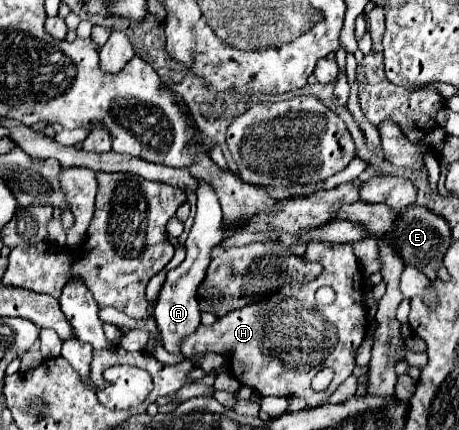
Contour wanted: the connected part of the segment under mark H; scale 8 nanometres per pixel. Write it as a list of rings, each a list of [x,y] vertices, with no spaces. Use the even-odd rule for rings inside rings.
[[[313,241],[307,245],[301,259],[307,259],[307,263],[319,263],[323,267],[321,275],[307,283],[291,283],[281,291],[275,291],[275,295],[263,295],[257,303],[249,303],[243,309],[217,317],[213,325],[199,325],[195,333],[183,339],[181,353],[191,357],[203,351],[227,351],[233,377],[259,395],[285,399],[299,397],[305,399],[309,407],[327,401],[353,373],[355,351],[367,335],[369,321],[365,311],[363,275],[351,245],[323,245]],[[323,285],[335,291],[335,301],[331,305],[319,305],[315,301],[315,291]],[[323,367],[331,367],[335,379],[325,391],[317,393],[311,389],[311,379]]]

